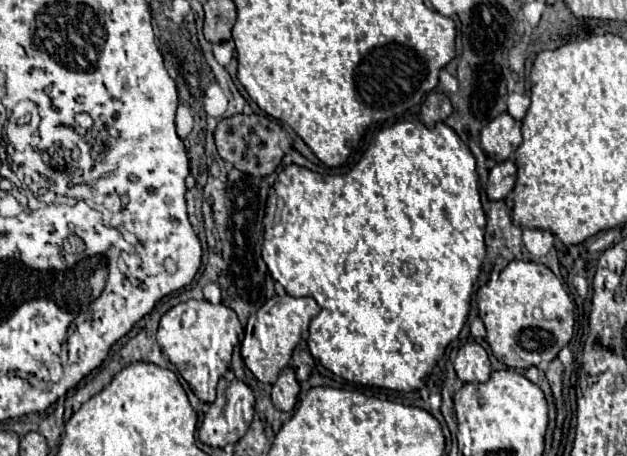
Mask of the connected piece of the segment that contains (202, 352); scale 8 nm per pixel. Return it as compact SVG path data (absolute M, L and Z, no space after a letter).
M188 299L172 307L162 315L156 341L162 353L178 369L182 379L194 391L202 403L212 403L216 399L216 385L230 367L232 349L238 343L238 317L226 305L212 305L210 301Z

